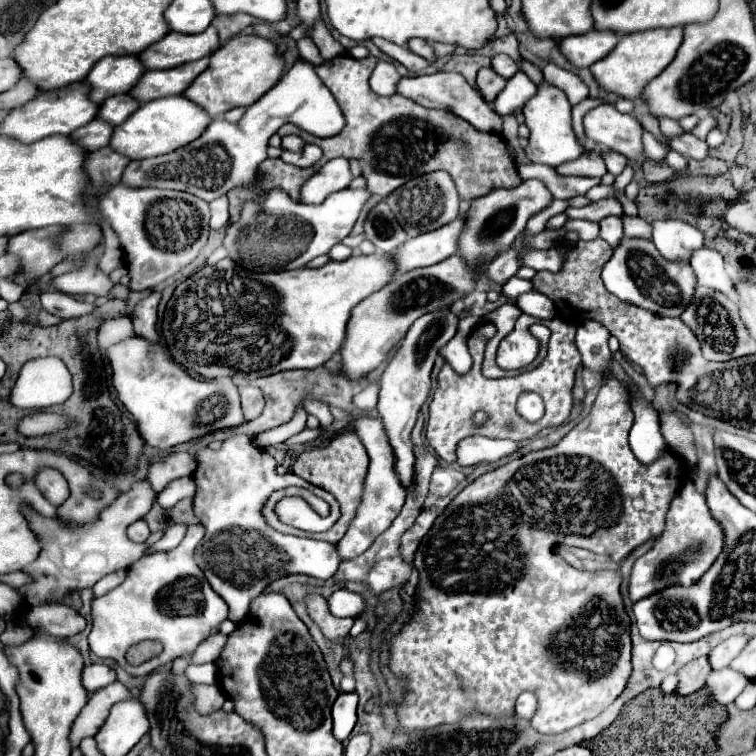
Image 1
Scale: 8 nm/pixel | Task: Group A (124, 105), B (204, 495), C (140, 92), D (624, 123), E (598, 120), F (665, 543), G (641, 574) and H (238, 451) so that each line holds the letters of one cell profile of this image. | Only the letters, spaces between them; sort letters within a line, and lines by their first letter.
A
B H
C
D E
F G

